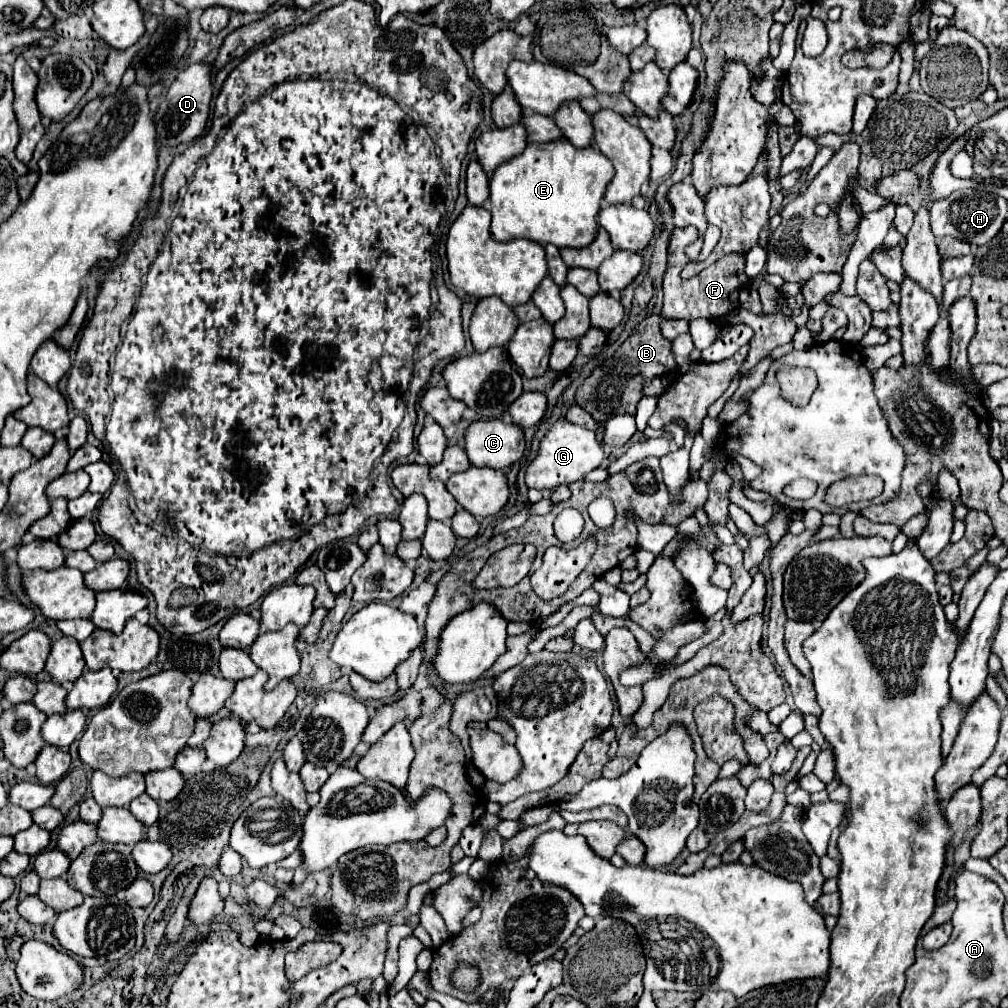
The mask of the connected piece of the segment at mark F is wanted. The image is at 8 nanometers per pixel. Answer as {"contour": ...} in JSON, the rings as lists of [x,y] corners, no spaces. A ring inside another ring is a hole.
{"contour":[[[675,227],[669,237],[669,249],[667,249],[667,271],[663,275],[663,317],[669,319],[721,319],[731,305],[739,301],[739,291],[749,285],[749,277],[745,275],[745,253],[737,255],[725,255],[719,261],[715,261],[711,267],[703,269],[691,279],[681,279],[681,269],[689,263],[685,255],[685,247],[693,243],[697,237],[695,227]]]}

